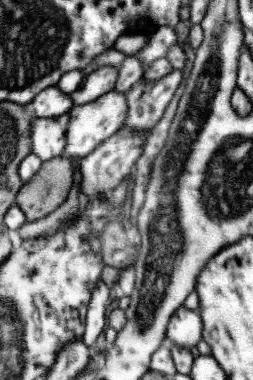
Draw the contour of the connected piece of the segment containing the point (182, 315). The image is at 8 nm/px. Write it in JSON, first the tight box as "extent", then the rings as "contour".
{"extent":[164,306,202,351],"contour":[[[180,306],[174,313],[172,313],[171,318],[168,320],[166,331],[164,331],[164,343],[168,348],[170,345],[174,347],[184,347],[194,351],[194,347],[201,340],[202,324],[200,316],[195,310],[187,309],[185,306]]]}

